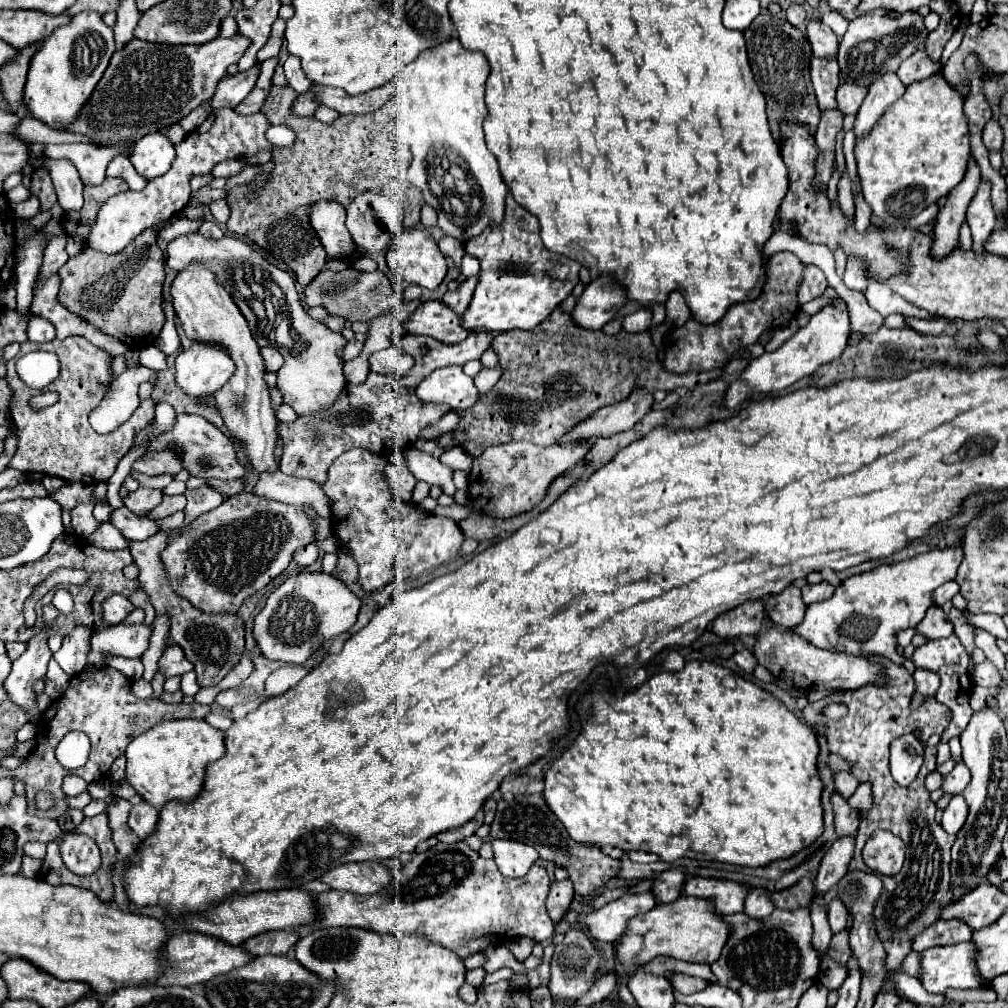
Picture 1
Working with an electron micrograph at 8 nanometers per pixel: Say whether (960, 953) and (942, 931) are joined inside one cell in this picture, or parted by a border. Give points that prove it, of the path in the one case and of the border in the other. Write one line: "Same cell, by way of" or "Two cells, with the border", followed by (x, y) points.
Two cells, with the border (920, 953), (923, 952), (923, 950), (927, 950), (927, 948), (934, 948), (935, 946), (948, 946), (953, 944), (960, 944), (961, 942), (970, 941)

